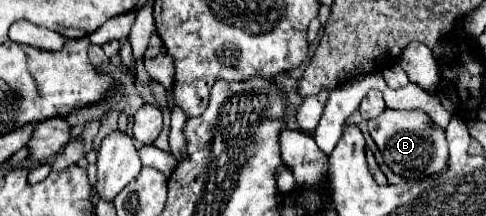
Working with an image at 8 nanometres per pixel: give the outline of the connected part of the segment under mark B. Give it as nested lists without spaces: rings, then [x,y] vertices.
[[[385,109],[379,117],[369,121],[369,133],[383,153],[385,163],[389,169],[401,177],[407,179],[419,179],[427,175],[439,173],[447,165],[449,149],[447,149],[447,139],[443,131],[433,131],[433,119],[421,111],[395,111],[395,109]]]

